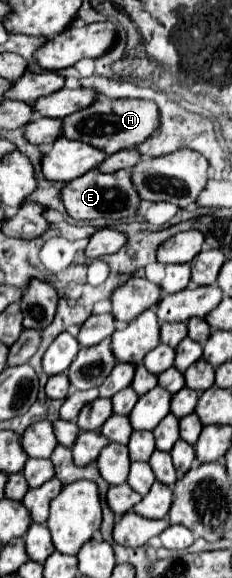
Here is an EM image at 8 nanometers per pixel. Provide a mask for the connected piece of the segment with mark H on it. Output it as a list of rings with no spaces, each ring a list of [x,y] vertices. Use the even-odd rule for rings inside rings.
[[[117,99],[117,101],[95,101],[91,107],[85,107],[83,111],[77,111],[75,115],[69,115],[63,119],[63,135],[67,139],[85,141],[93,147],[101,147],[101,151],[107,151],[107,155],[113,155],[115,151],[133,149],[139,143],[147,141],[157,133],[161,125],[159,109],[153,101],[145,99]]]

